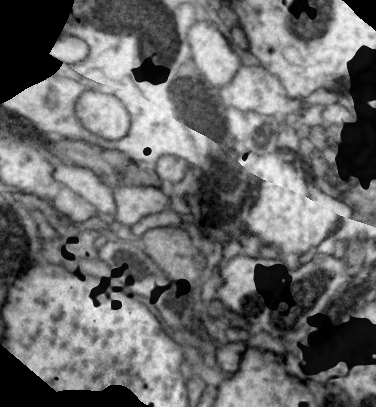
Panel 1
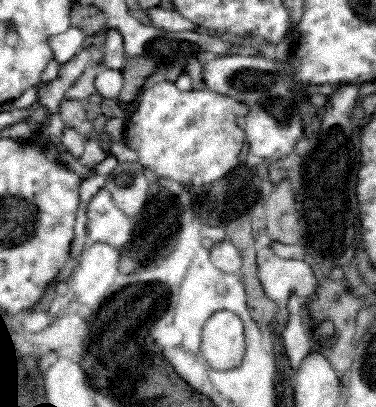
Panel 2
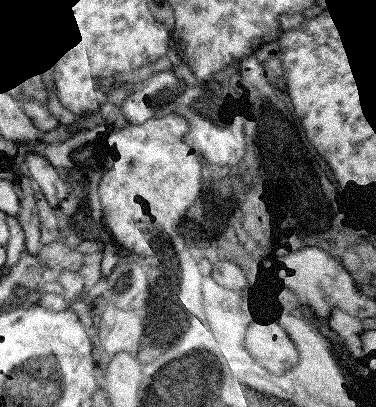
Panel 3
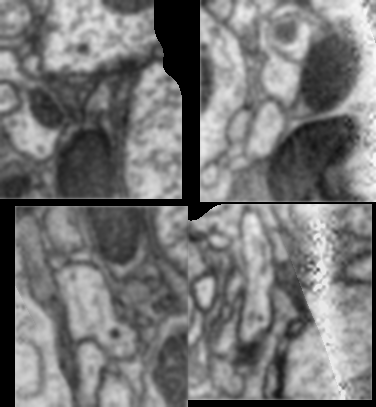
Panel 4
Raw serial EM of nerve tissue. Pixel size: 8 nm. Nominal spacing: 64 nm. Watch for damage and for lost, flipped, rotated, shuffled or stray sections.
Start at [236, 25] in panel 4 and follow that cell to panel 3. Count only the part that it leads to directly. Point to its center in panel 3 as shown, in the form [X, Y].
[74, 287]

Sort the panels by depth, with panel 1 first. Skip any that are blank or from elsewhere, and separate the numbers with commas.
1, 2, 3, 4

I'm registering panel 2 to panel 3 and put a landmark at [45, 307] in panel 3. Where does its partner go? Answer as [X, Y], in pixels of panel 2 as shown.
[44, 157]

